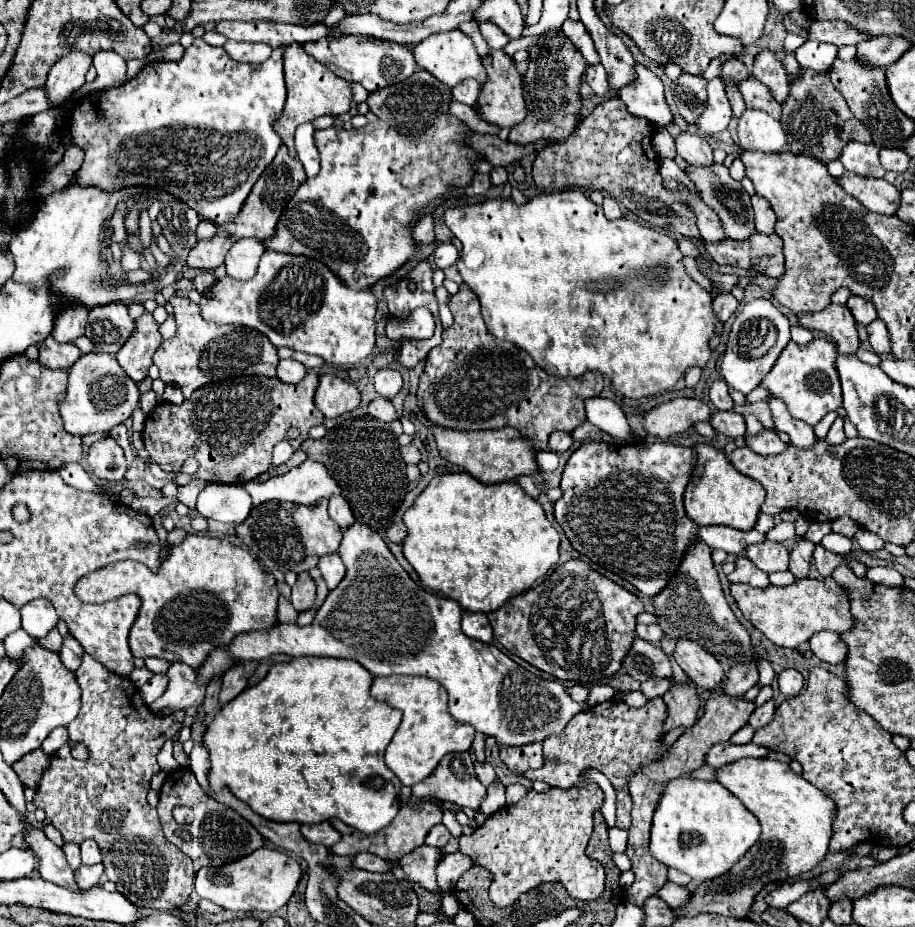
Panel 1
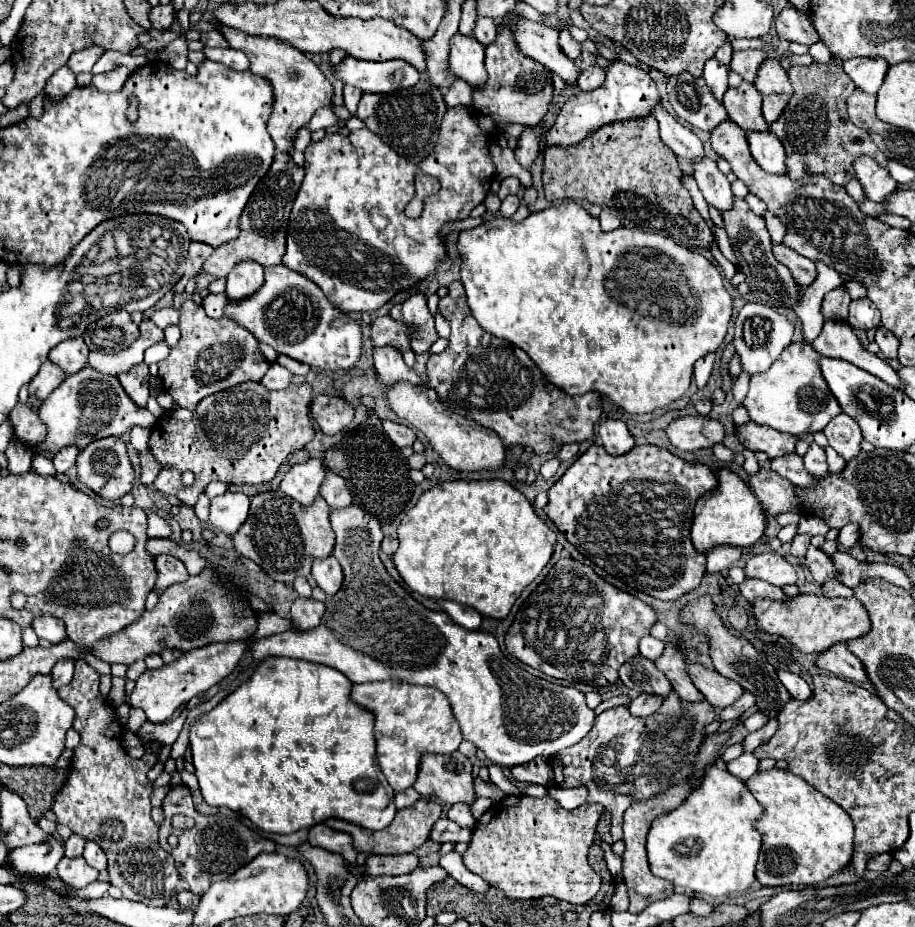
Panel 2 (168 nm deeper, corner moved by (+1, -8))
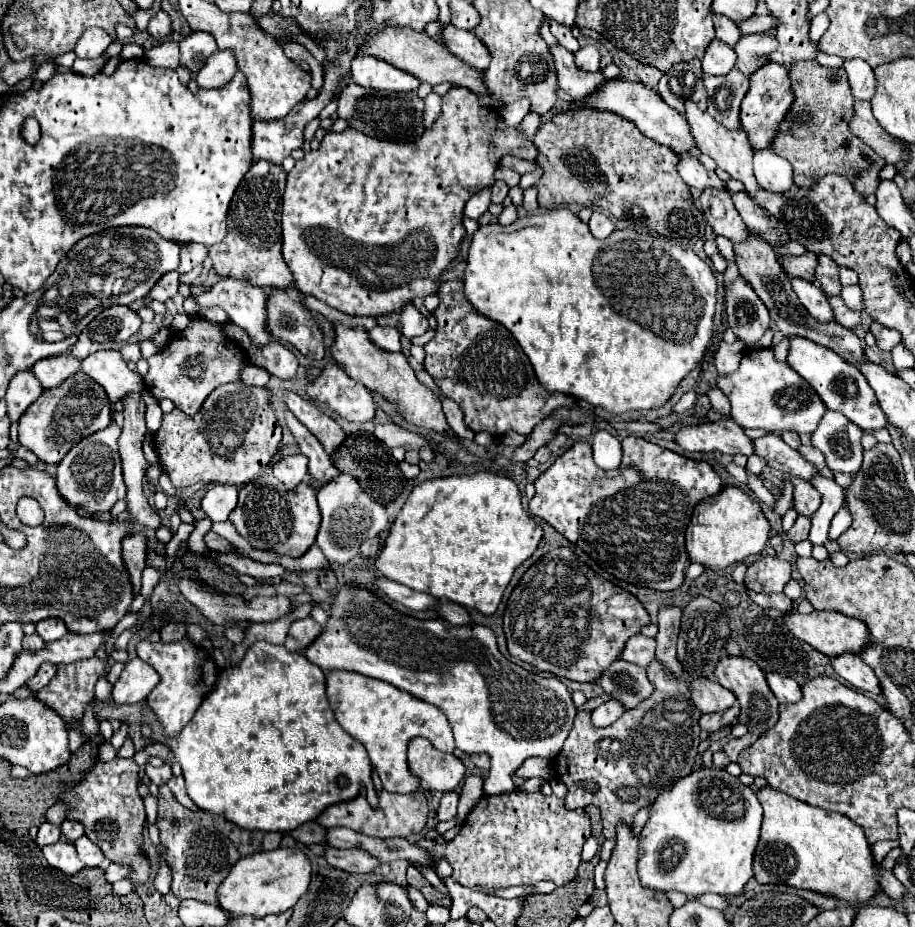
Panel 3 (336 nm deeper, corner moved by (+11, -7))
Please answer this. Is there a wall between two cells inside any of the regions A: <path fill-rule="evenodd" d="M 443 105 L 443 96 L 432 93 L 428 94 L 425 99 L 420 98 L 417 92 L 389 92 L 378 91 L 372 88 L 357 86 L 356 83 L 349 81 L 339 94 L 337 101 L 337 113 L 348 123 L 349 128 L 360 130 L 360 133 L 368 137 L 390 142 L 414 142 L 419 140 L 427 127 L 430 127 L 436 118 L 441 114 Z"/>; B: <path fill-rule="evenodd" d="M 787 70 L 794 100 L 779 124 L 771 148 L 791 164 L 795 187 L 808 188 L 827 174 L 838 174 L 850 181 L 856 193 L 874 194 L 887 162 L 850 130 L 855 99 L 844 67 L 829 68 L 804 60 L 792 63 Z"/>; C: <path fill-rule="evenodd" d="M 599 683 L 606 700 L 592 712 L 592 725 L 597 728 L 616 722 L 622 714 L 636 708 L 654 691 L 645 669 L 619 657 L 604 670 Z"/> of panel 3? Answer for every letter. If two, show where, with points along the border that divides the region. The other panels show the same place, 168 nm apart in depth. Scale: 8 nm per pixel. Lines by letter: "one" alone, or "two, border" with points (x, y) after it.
A: two, border (424, 99), (422, 120), (426, 127)
B: one
C: two, border (606, 698), (619, 701), (627, 709)

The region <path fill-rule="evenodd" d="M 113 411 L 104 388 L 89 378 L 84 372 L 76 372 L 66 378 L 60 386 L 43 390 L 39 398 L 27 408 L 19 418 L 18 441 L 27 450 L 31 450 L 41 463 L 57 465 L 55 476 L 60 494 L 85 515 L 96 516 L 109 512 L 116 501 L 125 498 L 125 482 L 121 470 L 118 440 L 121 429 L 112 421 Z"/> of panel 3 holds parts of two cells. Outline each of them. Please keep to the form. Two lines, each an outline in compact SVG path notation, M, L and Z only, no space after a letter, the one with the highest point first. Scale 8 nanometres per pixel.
M79 371L66 378L60 386L43 390L27 408L19 418L18 441L22 447L31 450L41 463L57 465L80 440L113 423L112 417L113 411L104 388L88 374Z
M110 423L103 430L80 440L57 464L55 480L60 494L85 515L96 516L101 512L109 512L116 501L125 498L126 489L118 446L120 436L120 427Z

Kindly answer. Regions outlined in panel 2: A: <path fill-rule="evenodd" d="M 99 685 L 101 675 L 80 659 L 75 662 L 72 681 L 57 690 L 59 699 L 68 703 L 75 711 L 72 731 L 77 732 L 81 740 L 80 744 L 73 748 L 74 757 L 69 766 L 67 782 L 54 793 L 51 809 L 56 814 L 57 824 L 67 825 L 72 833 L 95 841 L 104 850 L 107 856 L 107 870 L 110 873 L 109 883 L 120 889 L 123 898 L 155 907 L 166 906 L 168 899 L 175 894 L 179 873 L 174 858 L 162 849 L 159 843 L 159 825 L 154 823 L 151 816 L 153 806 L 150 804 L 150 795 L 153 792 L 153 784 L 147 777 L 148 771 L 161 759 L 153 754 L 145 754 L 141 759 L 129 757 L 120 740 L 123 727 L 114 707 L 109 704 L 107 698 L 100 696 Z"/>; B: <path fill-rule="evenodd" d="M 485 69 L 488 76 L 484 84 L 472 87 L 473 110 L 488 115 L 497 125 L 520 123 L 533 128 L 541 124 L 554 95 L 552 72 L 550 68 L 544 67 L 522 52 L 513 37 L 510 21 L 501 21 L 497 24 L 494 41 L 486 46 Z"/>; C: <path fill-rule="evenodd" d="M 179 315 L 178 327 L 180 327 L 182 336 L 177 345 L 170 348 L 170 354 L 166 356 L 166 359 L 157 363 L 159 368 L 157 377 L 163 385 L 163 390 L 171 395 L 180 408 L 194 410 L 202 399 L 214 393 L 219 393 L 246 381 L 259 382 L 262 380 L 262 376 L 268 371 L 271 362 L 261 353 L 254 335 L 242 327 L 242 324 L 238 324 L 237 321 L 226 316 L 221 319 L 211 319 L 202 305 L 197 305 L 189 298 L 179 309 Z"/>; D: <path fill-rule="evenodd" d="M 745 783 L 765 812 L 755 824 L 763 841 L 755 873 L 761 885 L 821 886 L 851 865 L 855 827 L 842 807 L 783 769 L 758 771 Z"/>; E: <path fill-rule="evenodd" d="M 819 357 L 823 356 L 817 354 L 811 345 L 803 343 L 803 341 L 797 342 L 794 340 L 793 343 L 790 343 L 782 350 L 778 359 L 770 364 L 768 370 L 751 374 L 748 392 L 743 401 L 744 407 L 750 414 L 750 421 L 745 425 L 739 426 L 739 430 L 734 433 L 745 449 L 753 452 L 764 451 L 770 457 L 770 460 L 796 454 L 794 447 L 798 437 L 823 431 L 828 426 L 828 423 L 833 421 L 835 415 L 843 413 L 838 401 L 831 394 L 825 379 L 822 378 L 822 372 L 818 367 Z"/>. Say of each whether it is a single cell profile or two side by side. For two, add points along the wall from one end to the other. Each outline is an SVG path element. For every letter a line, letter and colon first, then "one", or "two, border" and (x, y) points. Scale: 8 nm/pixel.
A: one
B: one
C: one
D: one
E: two, border (750, 420), (759, 425), (766, 425), (789, 432), (797, 438)

